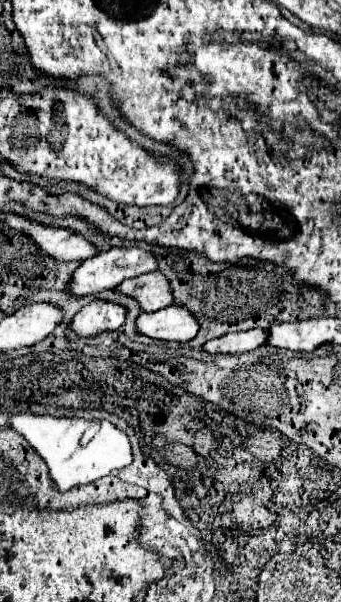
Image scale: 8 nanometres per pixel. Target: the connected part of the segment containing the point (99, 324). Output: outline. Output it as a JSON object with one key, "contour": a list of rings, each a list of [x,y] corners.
{"contour":[[[95,300],[77,312],[69,324],[75,338],[93,338],[101,332],[119,330],[125,322],[125,308],[113,302]]]}

